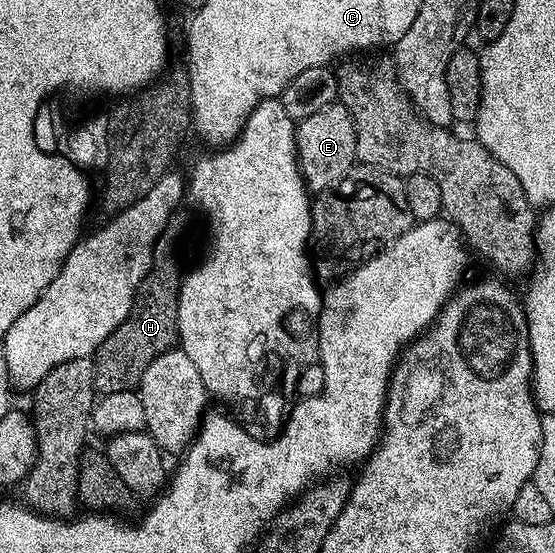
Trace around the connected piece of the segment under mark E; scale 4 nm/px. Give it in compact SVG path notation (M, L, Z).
M341 102L328 104L328 108L320 108L320 112L312 112L312 116L301 119L296 126L296 148L298 149L298 166L302 169L302 179L306 182L306 189L311 192L321 192L331 189L349 170L356 165L356 124L348 112L348 108Z

